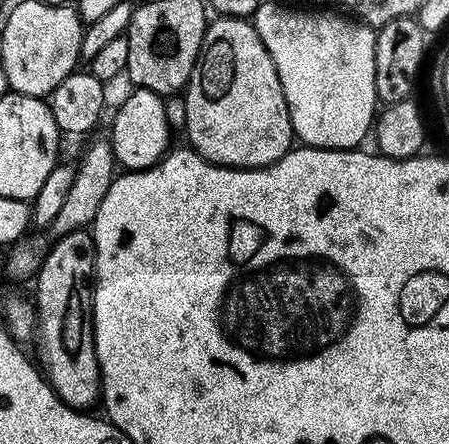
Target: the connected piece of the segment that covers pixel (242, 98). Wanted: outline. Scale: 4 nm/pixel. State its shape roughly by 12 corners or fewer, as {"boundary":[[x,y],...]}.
{"boundary":[[252,21],[205,27],[188,145],[264,168],[295,142]]}

